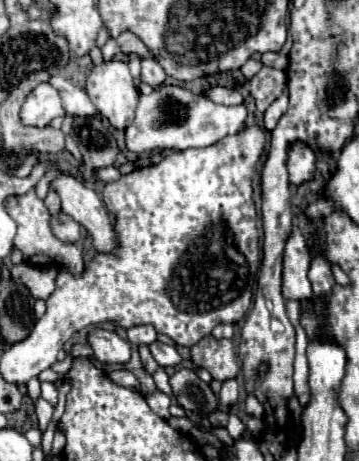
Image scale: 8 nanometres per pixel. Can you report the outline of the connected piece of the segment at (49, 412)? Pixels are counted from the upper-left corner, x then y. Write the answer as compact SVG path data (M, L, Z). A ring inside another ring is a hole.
M37 399L35 413L37 413L37 417L39 417L39 429L45 431L45 429L47 429L47 421L49 421L49 417L53 417L53 407L51 407L45 399Z

